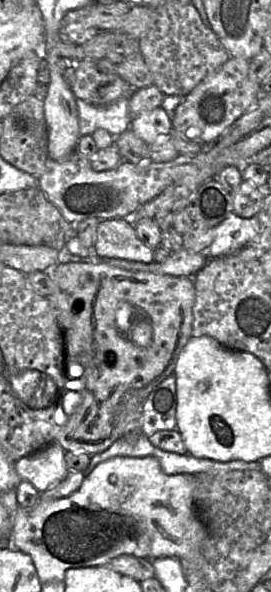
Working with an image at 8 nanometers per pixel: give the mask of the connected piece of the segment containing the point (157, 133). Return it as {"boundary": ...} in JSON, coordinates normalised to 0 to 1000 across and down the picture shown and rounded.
{"boundary":[[[594,179],[491,198],[480,218],[535,242],[557,245],[587,233],[624,231],[635,206]]]}

